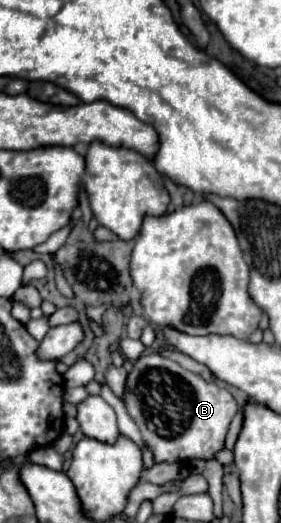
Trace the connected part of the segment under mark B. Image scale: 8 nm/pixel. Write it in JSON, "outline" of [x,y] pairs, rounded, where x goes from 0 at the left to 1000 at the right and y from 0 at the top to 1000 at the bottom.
{"outline":[[[562,675],[505,679],[477,690],[434,767],[491,813],[512,851],[541,859],[548,885],[669,889],[690,878],[762,878],[762,870],[797,859],[819,805],[854,786],[854,774],[811,744],[726,728]]]}

